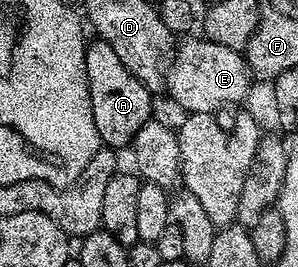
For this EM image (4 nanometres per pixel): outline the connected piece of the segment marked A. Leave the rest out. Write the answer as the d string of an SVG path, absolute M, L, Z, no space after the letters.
M93 39L85 46L85 62L87 63L87 83L91 91L91 111L95 115L95 127L101 136L102 146L114 151L121 151L121 148L132 146L134 135L144 127L154 116L153 101L154 94L149 88L115 55L111 43L100 39Z

